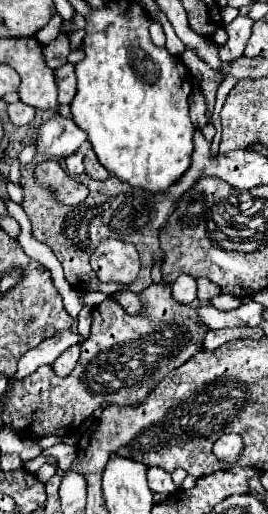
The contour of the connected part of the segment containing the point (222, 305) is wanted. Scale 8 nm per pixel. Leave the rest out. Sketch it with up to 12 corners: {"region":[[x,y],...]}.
{"region":[[220,293],[210,299],[216,309],[232,311],[242,305],[240,297]]}

